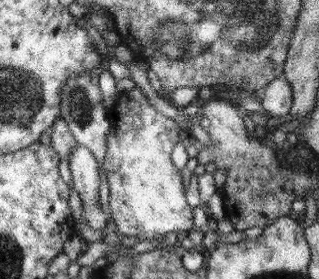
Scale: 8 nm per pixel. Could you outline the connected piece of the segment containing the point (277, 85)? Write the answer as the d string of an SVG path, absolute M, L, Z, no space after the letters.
M282 76L276 77L256 92L261 98L262 110L272 116L287 116L292 107L292 88Z

